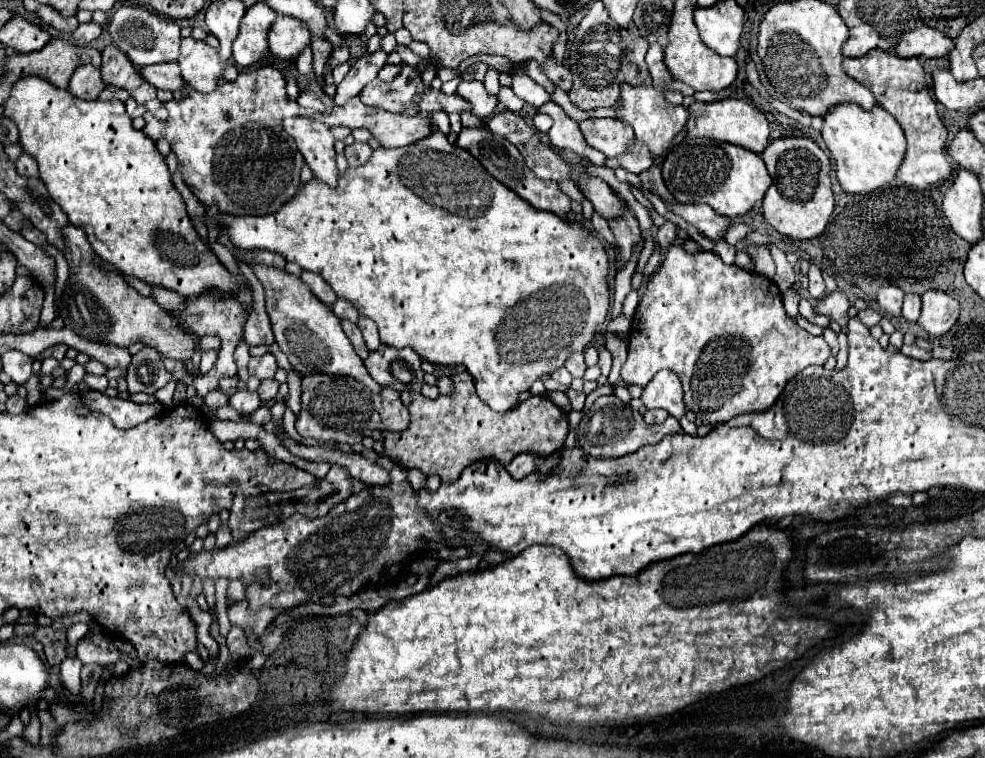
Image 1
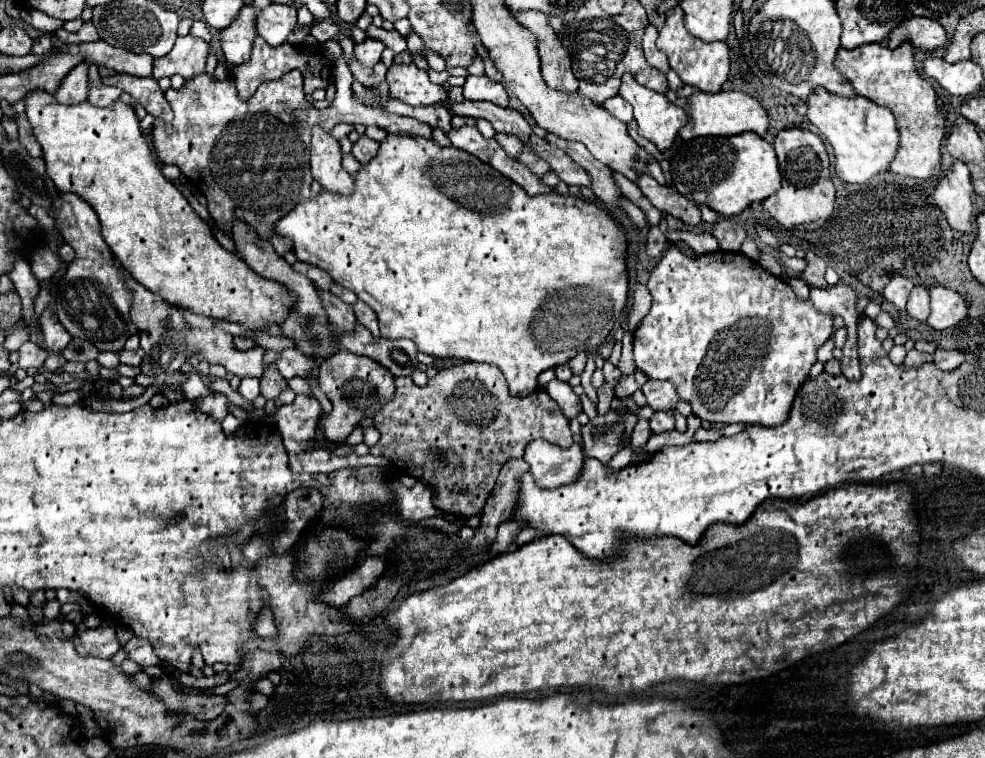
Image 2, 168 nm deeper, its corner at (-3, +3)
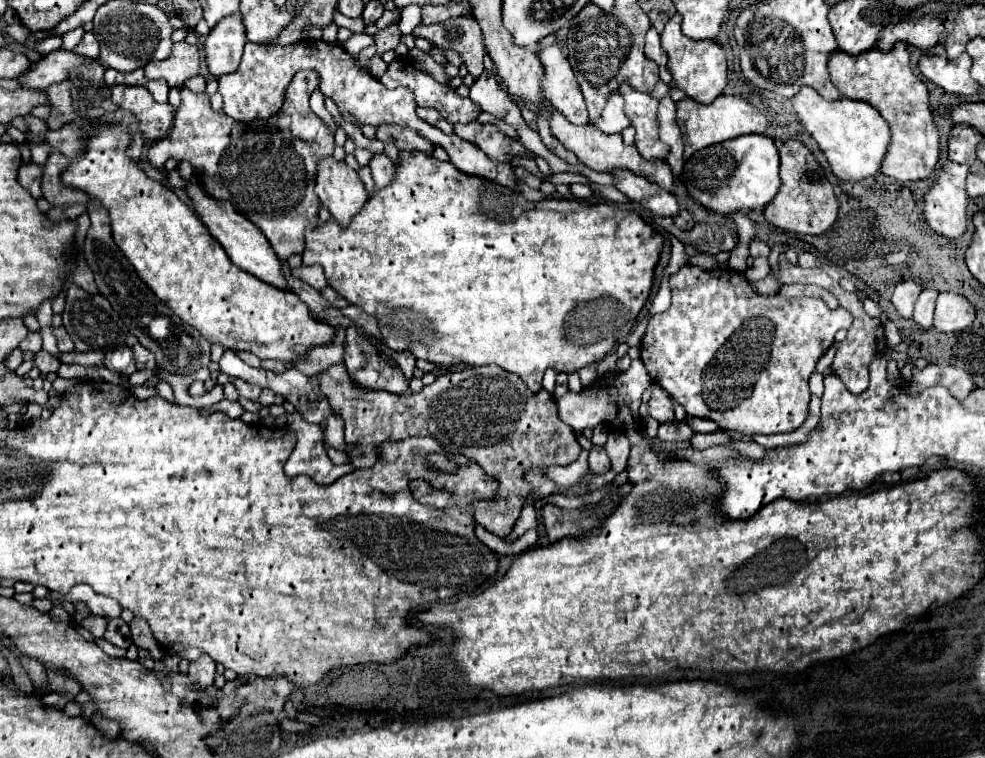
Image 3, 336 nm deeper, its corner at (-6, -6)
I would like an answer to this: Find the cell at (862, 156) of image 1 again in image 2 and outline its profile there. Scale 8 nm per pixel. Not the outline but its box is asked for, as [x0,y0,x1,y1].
[805,87,899,183]

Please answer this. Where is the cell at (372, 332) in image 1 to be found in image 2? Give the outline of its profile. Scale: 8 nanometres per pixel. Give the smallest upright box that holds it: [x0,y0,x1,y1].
[353,301,379,337]

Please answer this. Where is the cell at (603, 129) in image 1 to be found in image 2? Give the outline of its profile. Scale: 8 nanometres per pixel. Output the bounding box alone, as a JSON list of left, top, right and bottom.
[601,95,633,123]

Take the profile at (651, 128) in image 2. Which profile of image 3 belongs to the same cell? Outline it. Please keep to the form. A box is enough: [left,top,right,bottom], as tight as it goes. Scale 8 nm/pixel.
[618,84,670,160]

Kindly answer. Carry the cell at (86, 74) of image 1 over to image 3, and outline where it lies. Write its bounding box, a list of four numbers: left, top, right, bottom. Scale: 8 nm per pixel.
[46,82,74,130]

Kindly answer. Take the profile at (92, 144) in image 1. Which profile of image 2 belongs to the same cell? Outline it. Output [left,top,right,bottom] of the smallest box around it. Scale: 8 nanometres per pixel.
[25,91,293,331]

